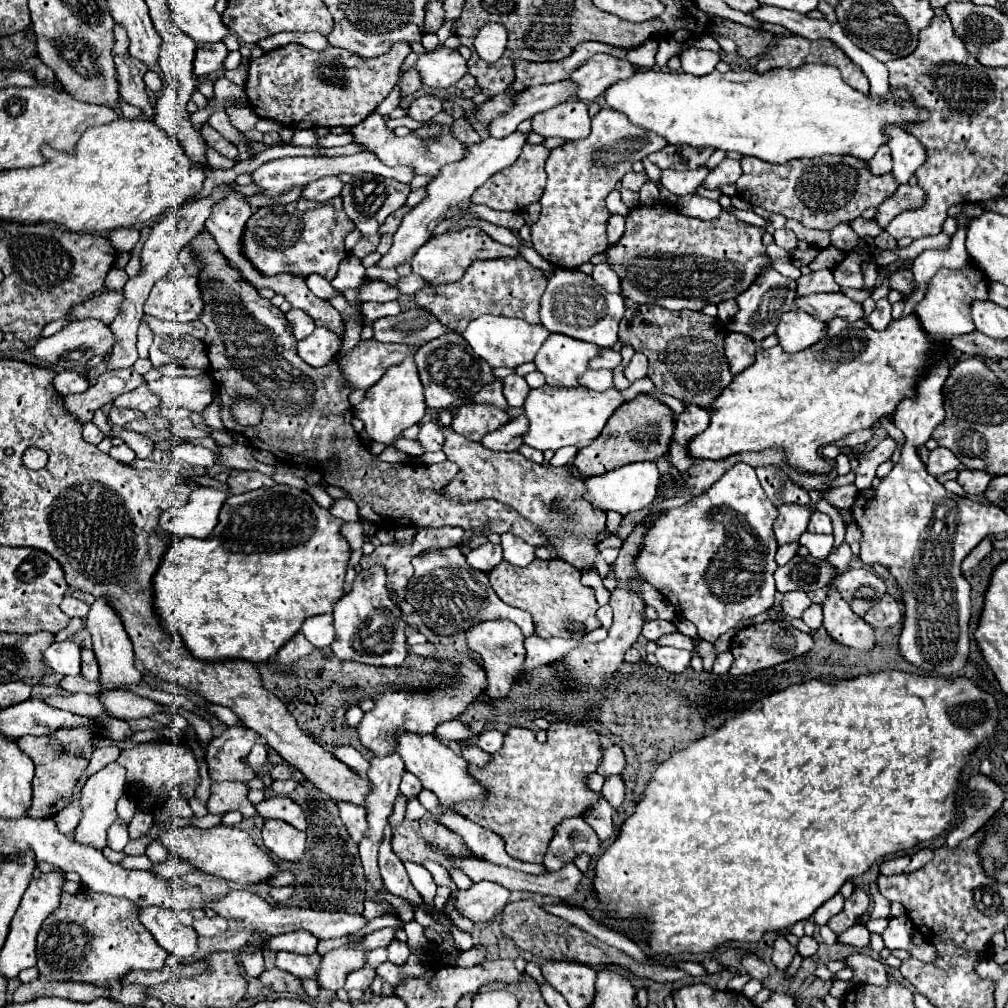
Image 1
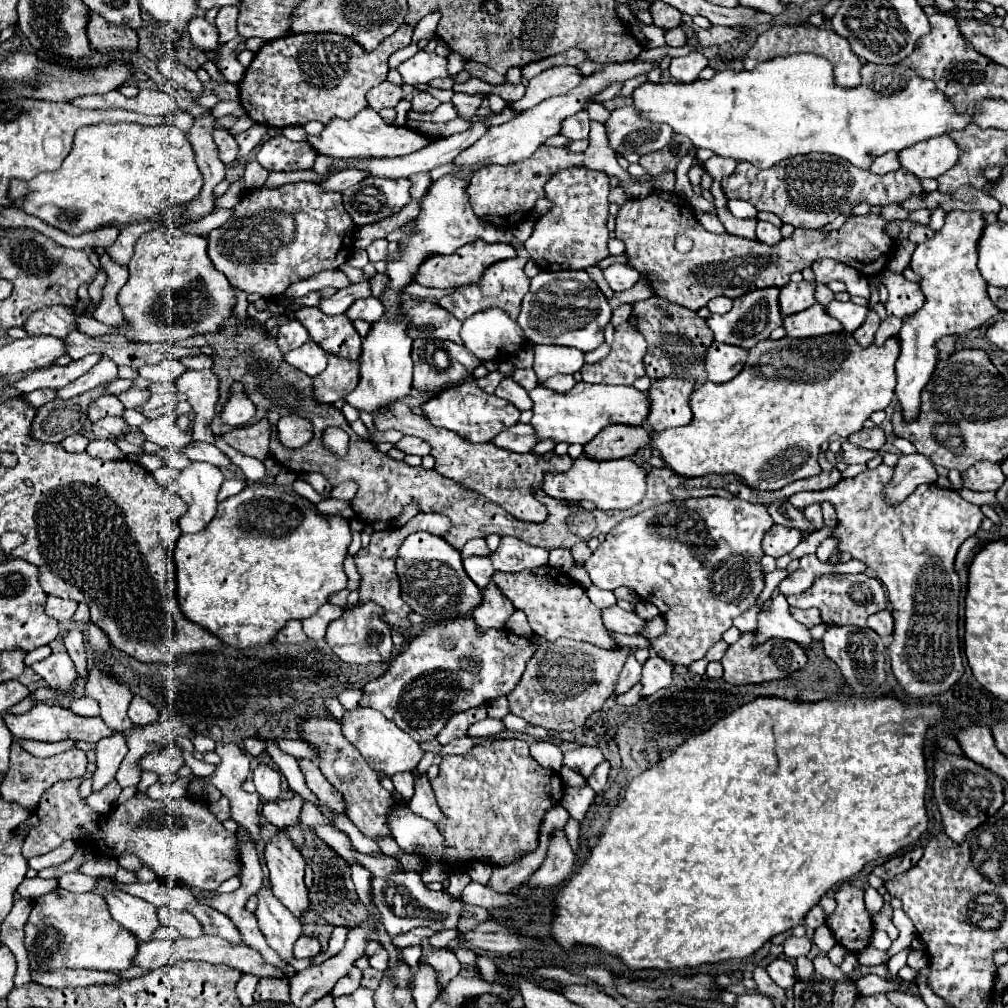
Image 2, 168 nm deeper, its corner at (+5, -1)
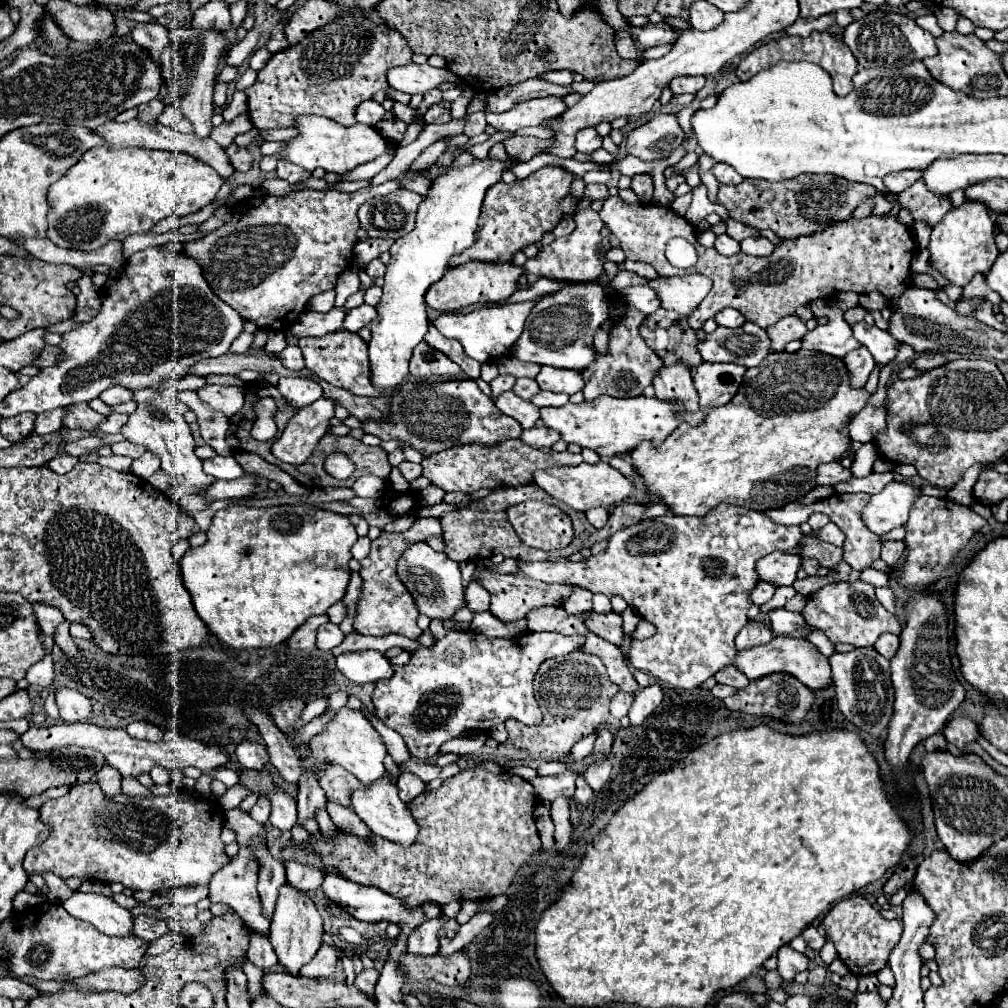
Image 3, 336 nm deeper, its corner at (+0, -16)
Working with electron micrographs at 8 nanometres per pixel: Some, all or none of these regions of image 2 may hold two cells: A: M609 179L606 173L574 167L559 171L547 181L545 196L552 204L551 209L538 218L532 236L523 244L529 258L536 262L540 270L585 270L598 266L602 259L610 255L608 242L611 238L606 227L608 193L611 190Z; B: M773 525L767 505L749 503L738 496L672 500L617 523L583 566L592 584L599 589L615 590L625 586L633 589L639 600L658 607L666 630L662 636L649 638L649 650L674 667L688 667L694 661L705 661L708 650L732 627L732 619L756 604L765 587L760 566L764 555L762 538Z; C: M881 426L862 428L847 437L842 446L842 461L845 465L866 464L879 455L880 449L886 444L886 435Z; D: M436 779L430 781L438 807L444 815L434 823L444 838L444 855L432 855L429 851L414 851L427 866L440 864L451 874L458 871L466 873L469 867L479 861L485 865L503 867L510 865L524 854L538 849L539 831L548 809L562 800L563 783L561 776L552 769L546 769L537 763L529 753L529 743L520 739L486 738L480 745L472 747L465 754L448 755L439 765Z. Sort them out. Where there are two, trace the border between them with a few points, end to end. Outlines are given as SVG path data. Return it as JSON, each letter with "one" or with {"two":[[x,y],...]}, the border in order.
{"A":"one","B":"one","C":{"two":[[847,441],[863,447],[878,452]]},"D":"one"}

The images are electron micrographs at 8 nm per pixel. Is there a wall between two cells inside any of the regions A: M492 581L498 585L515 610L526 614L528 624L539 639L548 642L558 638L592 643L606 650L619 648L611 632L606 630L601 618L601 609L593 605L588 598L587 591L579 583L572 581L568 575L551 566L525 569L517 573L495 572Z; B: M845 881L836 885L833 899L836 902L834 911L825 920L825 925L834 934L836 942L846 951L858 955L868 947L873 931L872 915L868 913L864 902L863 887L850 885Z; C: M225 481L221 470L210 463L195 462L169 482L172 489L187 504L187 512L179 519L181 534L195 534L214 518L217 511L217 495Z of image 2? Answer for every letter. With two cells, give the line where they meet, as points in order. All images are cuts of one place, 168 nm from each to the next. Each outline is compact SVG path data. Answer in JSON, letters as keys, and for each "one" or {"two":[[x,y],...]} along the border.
{"A":"one","B":"one","C":"one"}

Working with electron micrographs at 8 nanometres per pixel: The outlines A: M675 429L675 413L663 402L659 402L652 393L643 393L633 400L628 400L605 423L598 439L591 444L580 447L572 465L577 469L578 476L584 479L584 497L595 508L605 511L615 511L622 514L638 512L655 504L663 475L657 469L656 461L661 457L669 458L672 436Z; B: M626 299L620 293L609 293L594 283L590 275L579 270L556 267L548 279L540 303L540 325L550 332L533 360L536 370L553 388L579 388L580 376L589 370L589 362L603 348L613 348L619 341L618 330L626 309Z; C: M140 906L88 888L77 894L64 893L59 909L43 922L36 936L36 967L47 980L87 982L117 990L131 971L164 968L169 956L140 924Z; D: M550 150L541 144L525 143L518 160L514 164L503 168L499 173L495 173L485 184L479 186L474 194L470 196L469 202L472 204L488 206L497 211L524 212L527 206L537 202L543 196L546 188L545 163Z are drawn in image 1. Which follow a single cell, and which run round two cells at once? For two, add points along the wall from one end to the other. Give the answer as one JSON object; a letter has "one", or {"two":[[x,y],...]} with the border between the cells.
{"A":{"two":[[655,461],[634,461],[584,479]]},"B":{"two":[[550,333],[557,331],[571,335],[577,339],[595,343],[602,348]]},"C":"one","D":"one"}

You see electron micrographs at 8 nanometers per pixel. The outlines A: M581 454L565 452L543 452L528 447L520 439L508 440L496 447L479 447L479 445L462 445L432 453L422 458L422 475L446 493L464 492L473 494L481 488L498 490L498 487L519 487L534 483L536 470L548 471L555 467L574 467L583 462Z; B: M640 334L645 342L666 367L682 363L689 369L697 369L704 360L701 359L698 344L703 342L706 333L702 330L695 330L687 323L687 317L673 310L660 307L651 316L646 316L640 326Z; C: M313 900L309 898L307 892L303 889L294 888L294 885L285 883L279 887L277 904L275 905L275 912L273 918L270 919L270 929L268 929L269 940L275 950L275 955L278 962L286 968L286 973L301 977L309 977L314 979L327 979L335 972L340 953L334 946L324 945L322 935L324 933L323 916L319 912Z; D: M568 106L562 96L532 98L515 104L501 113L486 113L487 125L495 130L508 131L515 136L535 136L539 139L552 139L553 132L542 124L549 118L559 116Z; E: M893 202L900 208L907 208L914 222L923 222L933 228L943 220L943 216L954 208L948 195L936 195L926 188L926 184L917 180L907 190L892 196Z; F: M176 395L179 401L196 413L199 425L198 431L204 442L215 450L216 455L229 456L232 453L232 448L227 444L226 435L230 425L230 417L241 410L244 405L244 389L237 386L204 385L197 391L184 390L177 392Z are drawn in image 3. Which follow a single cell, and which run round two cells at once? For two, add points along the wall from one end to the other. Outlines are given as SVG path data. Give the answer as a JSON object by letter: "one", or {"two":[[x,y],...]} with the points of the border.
{"A":"one","B":"one","C":{"two":[[323,945],[299,969],[300,973]]},"D":{"two":[[541,125],[526,125],[512,132]]},"E":"one","F":{"two":[[196,391],[196,395],[203,402],[229,417]]}}

